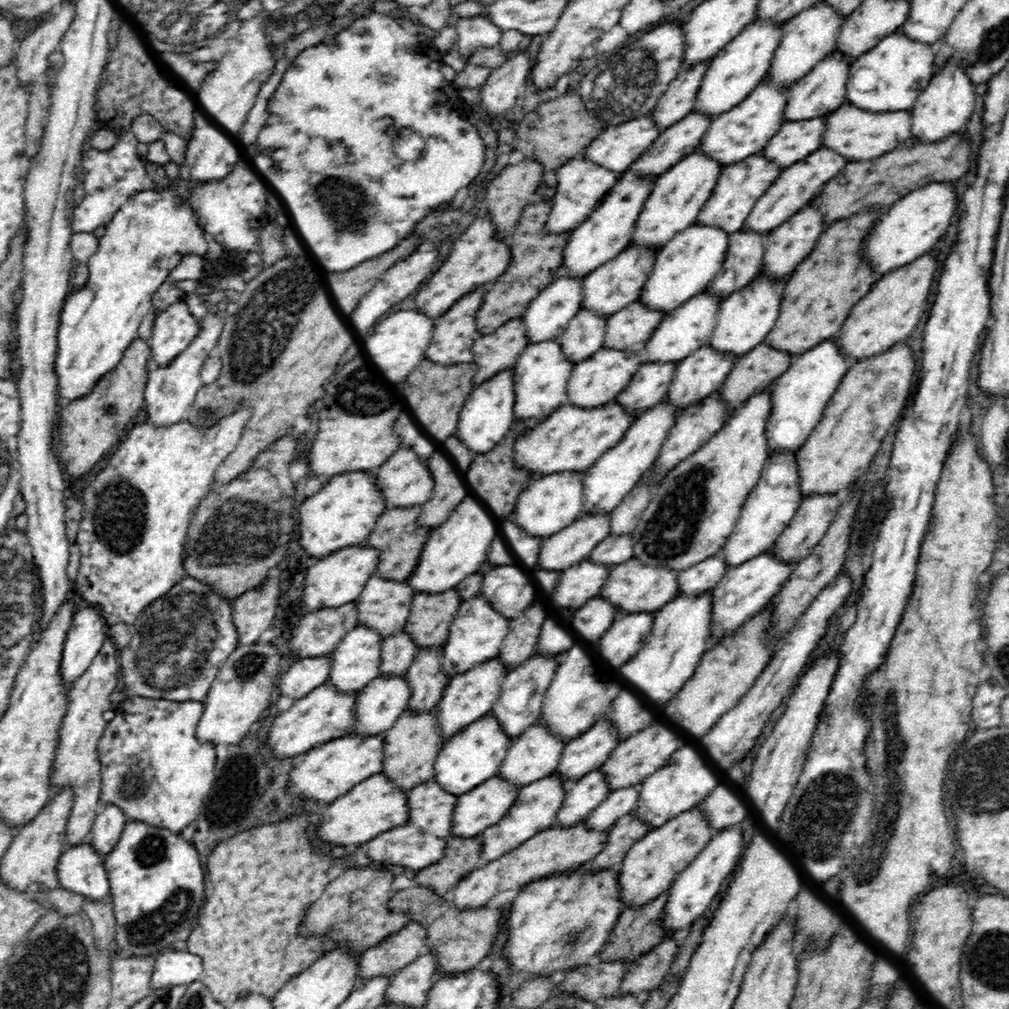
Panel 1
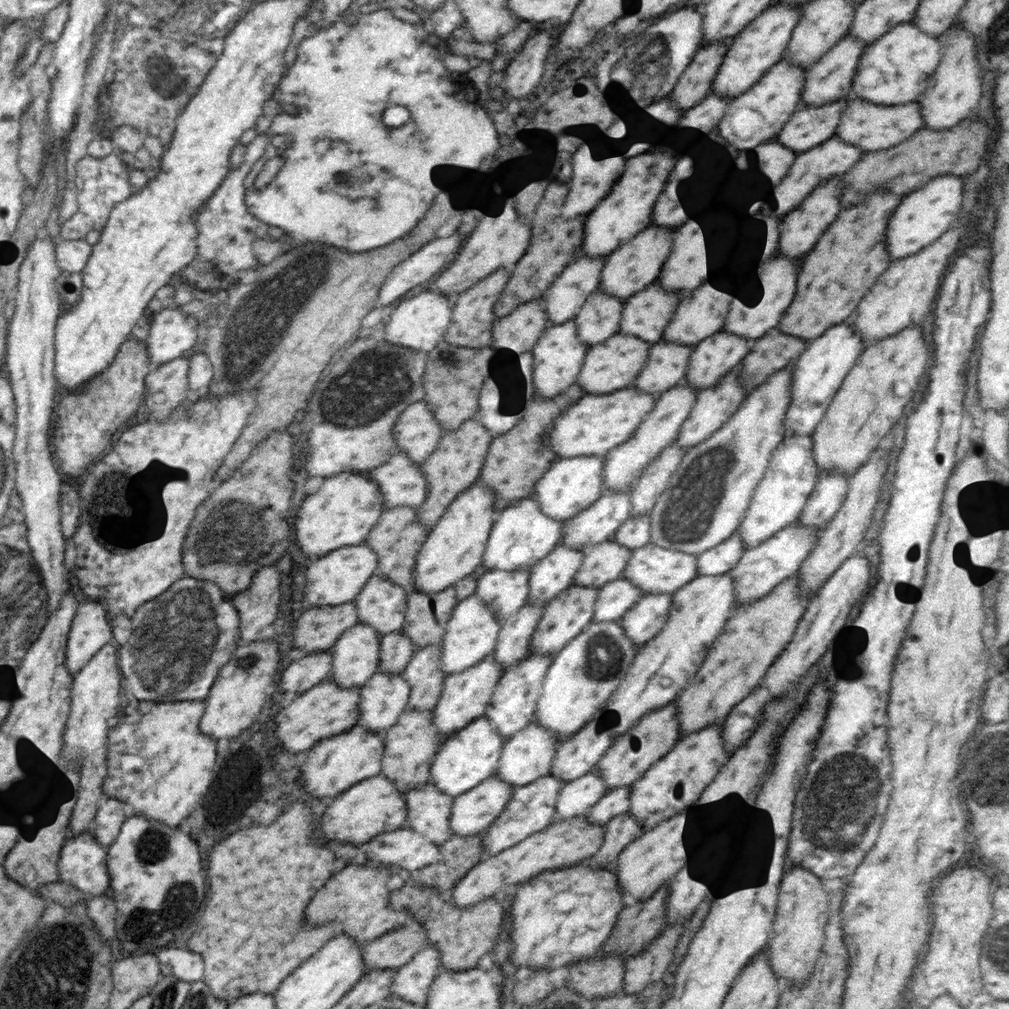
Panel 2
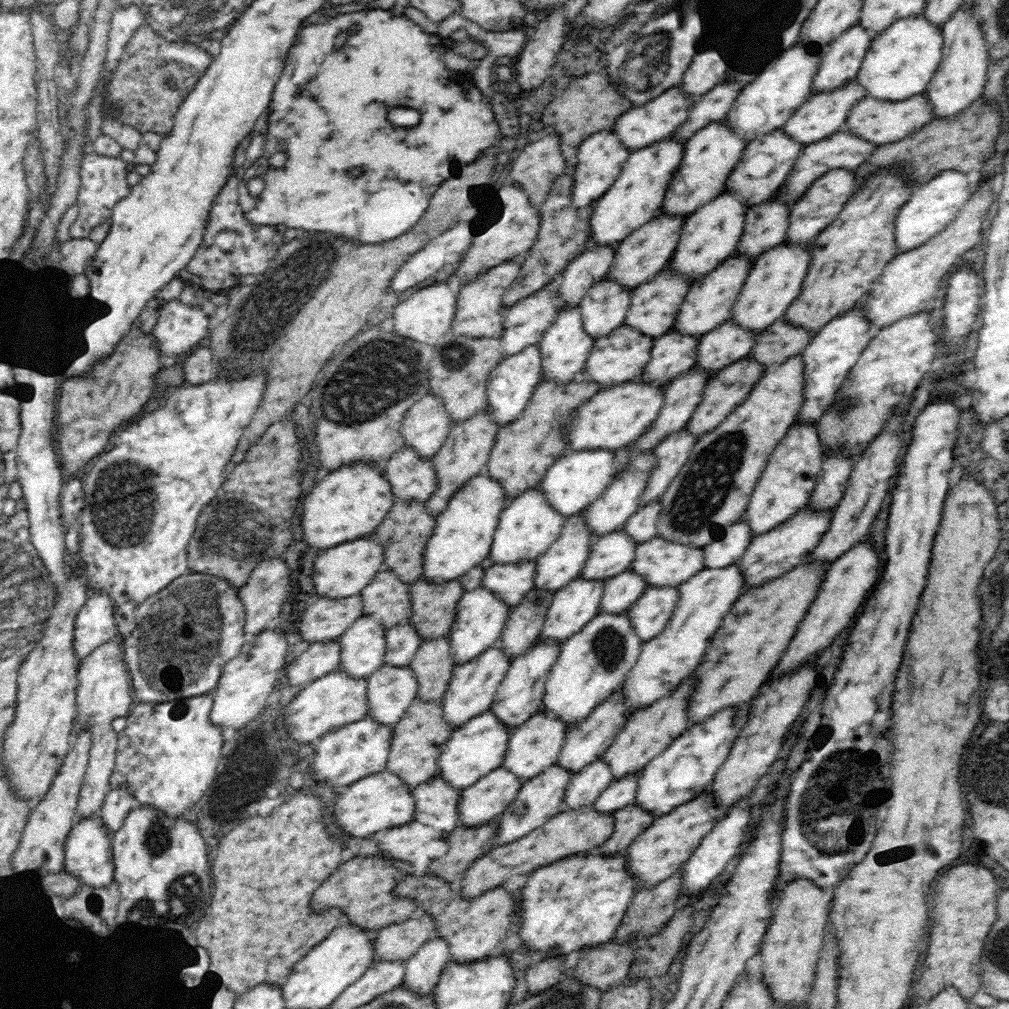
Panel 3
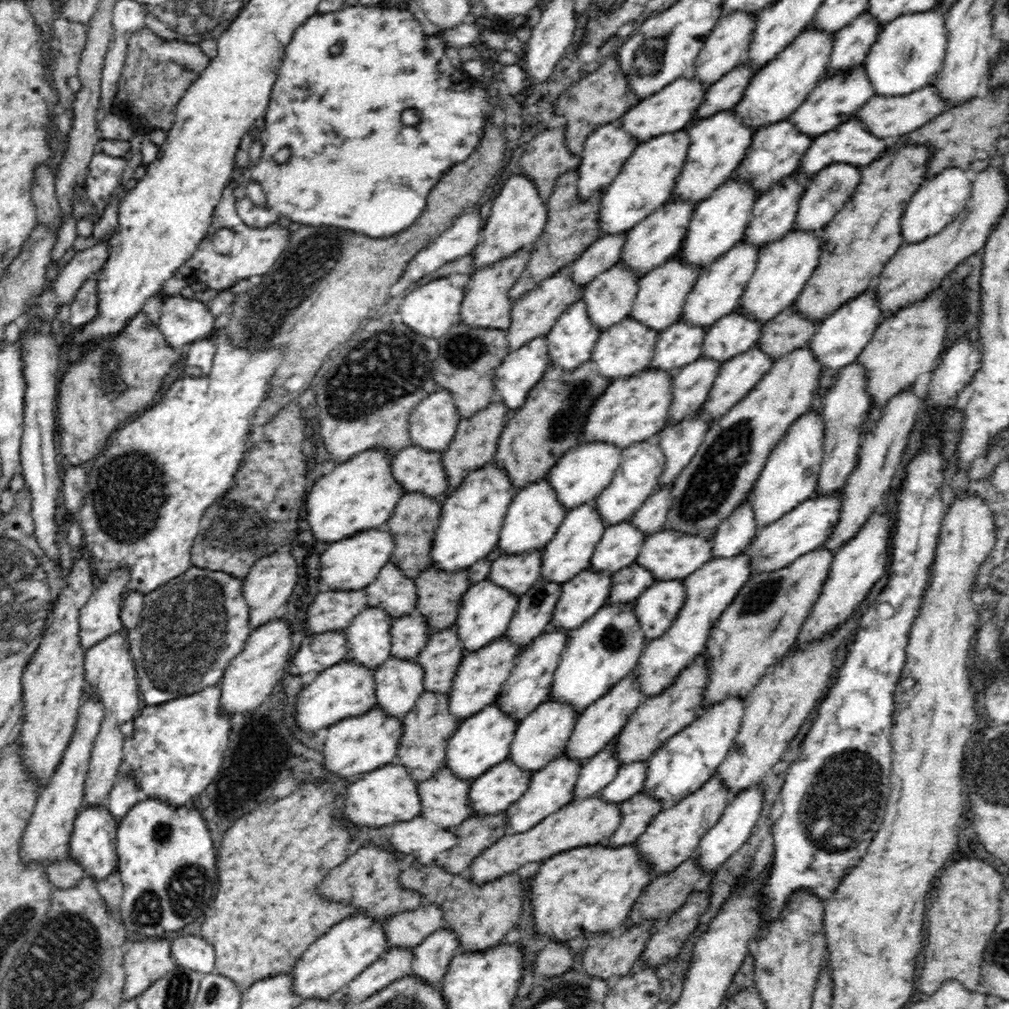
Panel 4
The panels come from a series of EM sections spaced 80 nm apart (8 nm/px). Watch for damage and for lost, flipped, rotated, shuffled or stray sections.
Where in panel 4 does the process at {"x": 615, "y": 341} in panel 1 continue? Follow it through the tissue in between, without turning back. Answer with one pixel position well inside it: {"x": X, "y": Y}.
{"x": 661, "y": 298}

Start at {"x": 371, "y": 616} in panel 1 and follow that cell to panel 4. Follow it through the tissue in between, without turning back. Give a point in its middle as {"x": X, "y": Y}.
{"x": 394, "y": 591}

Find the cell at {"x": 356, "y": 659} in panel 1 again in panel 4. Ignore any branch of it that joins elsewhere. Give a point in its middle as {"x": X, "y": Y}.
{"x": 369, "y": 639}

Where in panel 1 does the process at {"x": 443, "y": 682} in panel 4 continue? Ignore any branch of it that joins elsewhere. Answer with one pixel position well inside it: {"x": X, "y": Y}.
{"x": 424, "y": 674}

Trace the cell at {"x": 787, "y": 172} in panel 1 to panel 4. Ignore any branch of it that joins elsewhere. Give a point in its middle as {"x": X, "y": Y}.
{"x": 849, "y": 143}

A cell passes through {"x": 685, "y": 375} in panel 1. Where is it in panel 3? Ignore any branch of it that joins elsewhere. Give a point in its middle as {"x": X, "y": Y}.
{"x": 732, "y": 342}

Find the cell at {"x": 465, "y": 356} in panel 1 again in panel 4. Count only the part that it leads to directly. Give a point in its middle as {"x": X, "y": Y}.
{"x": 488, "y": 296}

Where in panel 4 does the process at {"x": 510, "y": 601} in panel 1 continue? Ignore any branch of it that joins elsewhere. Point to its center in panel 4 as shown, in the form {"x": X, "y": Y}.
{"x": 520, "y": 572}

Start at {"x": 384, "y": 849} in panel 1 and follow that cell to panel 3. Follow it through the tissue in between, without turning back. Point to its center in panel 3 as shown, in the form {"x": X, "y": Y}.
{"x": 415, "y": 842}

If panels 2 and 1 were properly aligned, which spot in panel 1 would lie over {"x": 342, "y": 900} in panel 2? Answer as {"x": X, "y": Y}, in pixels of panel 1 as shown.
{"x": 350, "y": 894}

